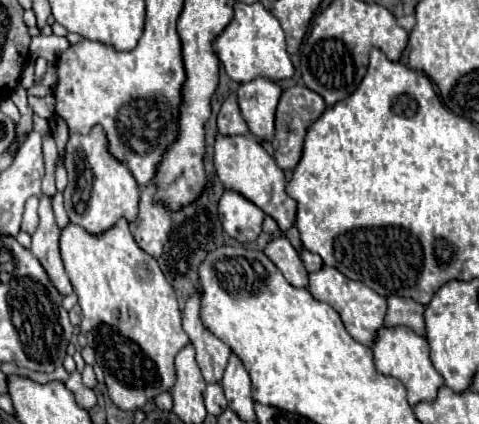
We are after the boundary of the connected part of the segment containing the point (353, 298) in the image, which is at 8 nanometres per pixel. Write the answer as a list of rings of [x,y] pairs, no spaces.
[[[321,266],[319,270],[315,270],[315,272],[309,274],[309,286],[307,286],[307,290],[311,292],[311,296],[315,300],[327,302],[341,316],[347,332],[357,342],[361,342],[365,346],[371,346],[377,328],[383,326],[383,318],[385,318],[385,310],[387,310],[387,302],[385,302],[383,296],[379,296],[377,292],[373,292],[371,288],[367,288],[361,282],[349,280],[337,268],[329,268],[329,266]]]

